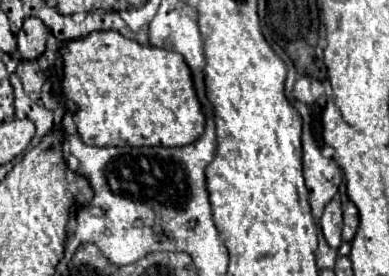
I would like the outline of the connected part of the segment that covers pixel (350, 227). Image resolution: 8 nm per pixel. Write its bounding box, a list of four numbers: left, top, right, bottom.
[341,201,359,241]

